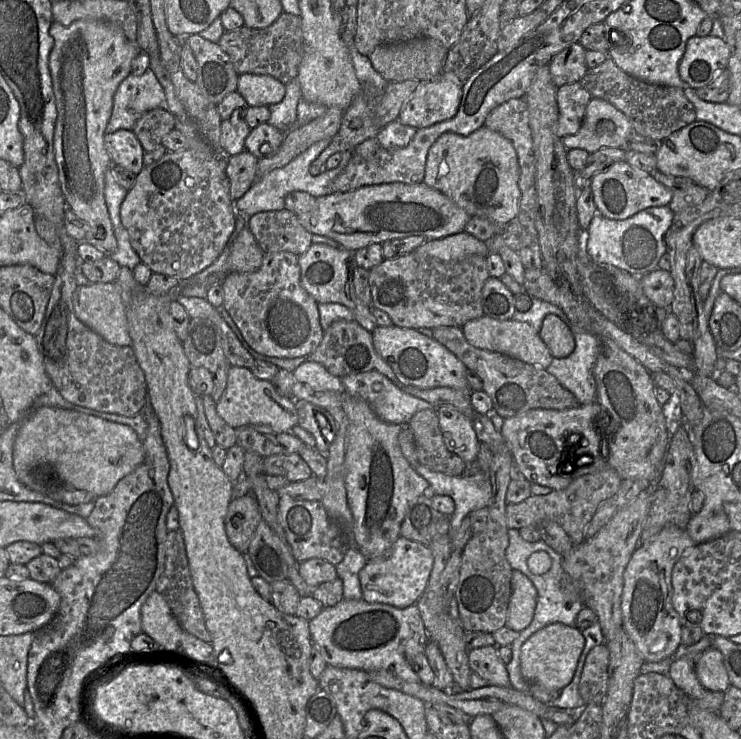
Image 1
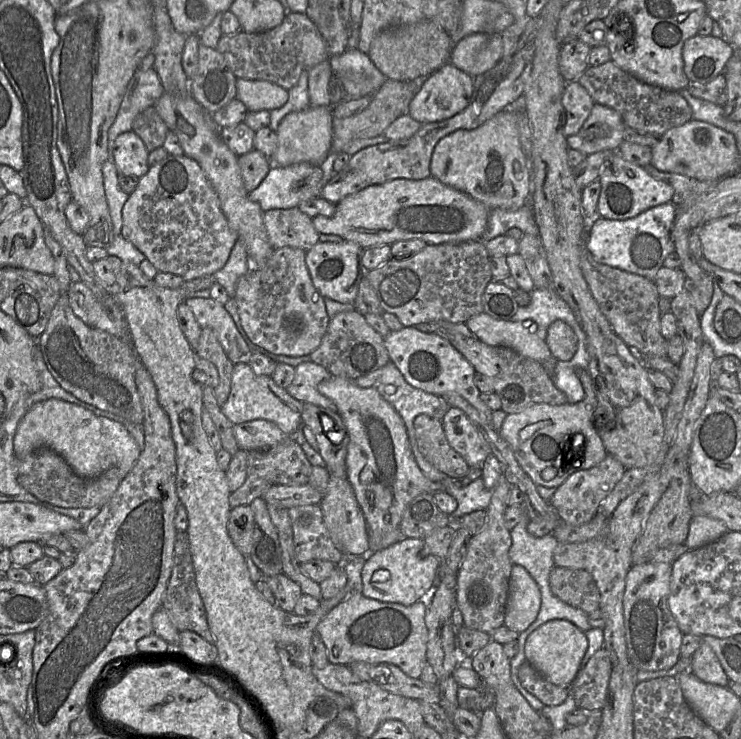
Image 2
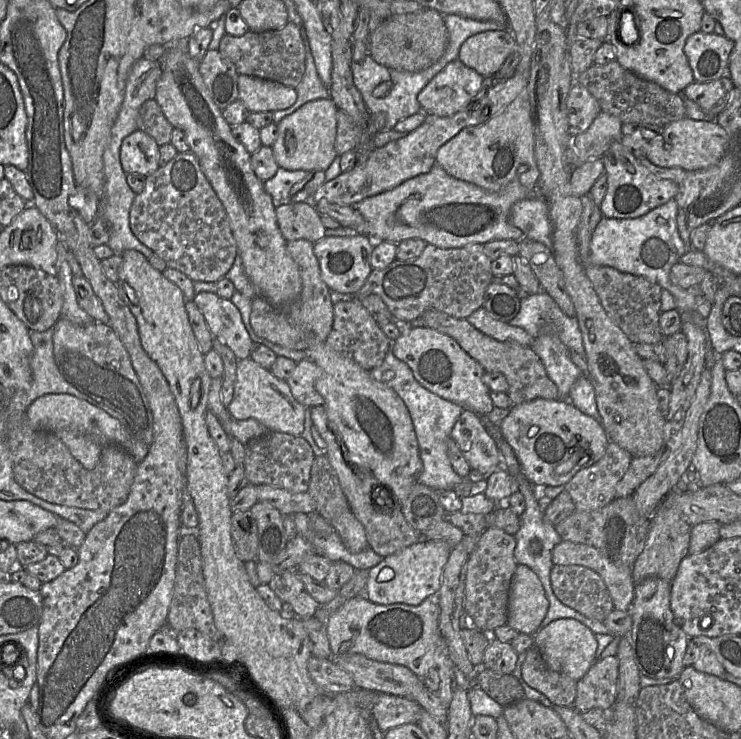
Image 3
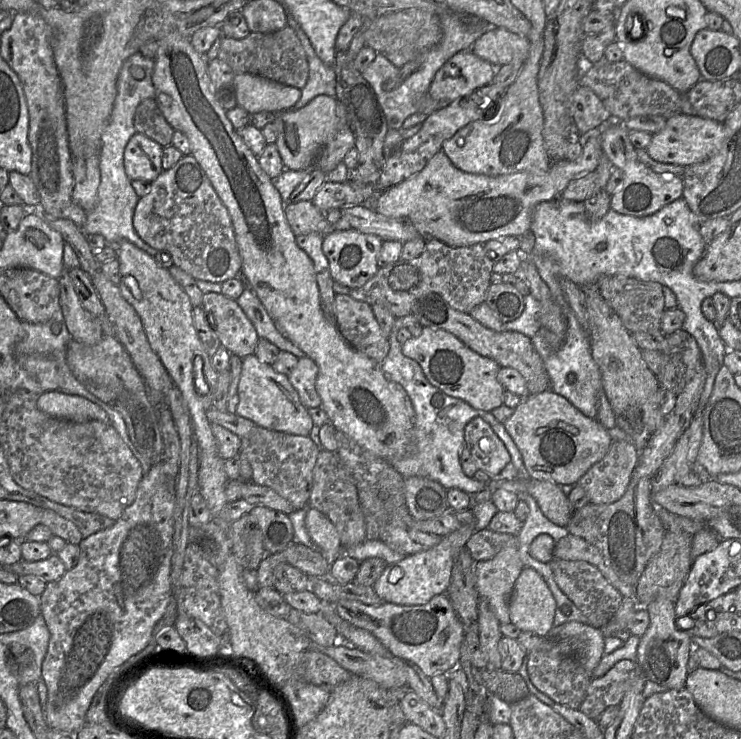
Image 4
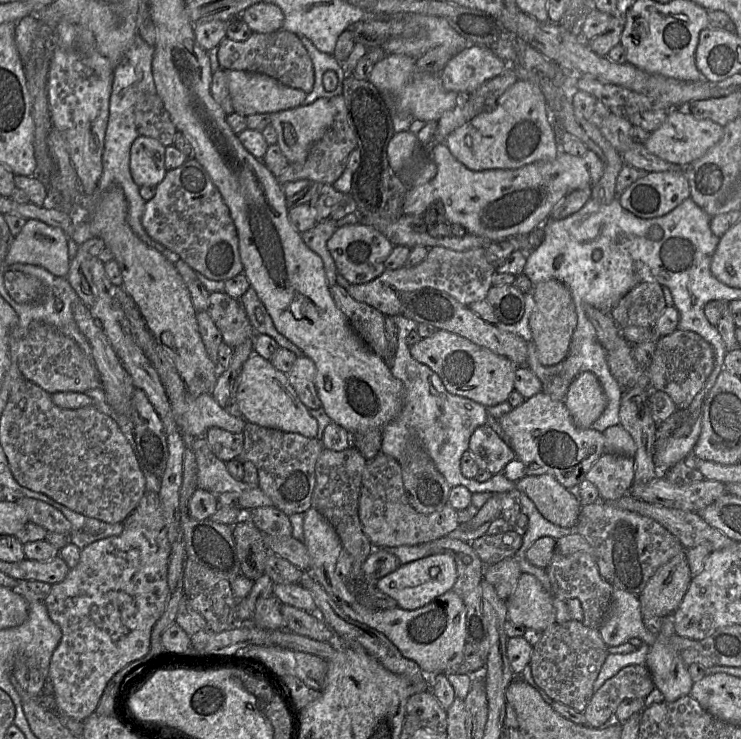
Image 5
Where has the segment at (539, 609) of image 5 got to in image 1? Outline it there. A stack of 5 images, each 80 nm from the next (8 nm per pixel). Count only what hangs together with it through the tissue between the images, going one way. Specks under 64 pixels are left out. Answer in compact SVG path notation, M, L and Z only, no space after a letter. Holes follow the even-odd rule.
M512 569L505 625L517 632L527 628L534 617L537 597L537 589L532 581L521 571Z

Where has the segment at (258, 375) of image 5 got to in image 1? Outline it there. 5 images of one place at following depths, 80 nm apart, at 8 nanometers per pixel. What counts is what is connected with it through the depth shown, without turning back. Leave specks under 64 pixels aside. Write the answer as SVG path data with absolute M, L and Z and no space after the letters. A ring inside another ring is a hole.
M231 366L227 375L226 389L216 403L219 416L231 427L268 425L278 432L290 432L298 424L295 400L278 394L271 381L260 380L250 368Z

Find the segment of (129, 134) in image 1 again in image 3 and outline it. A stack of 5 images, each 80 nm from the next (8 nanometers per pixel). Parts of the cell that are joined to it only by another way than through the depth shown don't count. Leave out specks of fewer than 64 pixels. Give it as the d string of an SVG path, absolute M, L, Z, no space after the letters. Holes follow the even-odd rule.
M141 130L125 137L120 147L120 162L126 175L147 177L159 167L159 148L156 141Z

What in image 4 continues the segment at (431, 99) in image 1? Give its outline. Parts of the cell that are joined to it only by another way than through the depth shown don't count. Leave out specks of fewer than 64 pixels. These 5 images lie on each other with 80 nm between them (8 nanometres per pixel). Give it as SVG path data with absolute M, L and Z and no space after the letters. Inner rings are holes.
M471 49L461 51L435 74L428 94L440 105L448 105L492 83L496 70Z

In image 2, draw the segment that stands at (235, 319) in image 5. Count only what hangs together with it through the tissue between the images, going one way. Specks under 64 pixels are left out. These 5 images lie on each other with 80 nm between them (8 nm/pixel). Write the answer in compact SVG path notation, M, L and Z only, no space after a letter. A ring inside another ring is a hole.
M188 297L184 303L192 310L202 328L213 329L225 354L234 365L249 363L252 352L224 304L210 297Z

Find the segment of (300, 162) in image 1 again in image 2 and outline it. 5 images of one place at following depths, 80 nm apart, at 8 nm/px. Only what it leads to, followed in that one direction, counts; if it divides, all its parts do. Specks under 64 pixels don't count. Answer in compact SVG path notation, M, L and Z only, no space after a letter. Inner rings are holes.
M301 162L290 166L274 166L257 188L249 193L249 198L257 202L265 212L271 209L289 209L297 207L304 200L320 197L323 187L328 183L324 176L315 184L304 184L304 179L311 173L313 165Z

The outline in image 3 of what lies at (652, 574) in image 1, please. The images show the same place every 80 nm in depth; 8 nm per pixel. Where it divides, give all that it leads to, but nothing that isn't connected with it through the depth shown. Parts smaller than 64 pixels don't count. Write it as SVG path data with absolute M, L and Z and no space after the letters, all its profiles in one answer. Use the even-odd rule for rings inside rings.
M650 577L635 585L635 594L629 613L632 627L626 634L641 675L654 679L677 679L684 666L683 658L689 637L675 623L671 606L671 583Z

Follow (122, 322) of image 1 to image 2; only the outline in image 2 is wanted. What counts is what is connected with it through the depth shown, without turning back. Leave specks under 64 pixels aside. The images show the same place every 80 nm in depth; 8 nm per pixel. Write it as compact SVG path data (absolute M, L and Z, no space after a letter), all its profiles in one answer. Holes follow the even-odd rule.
M82 281L71 282L68 289L73 313L86 325L120 337L120 328L110 318L92 290Z

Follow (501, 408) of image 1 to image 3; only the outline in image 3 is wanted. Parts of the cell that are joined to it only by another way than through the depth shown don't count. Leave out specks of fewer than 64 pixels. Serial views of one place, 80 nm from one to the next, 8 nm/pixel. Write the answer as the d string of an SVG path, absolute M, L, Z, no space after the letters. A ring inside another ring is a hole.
M435 309L426 310L420 317L428 328L452 337L469 356L484 368L485 372L503 374L509 384L507 395L512 406L539 398L560 399L557 386L548 377L543 362L531 346L523 346L514 341L495 340L476 329L467 319L454 318Z

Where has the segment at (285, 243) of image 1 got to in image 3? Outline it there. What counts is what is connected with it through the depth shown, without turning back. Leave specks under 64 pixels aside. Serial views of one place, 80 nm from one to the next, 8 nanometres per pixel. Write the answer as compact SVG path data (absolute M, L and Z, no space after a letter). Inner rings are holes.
M311 201L281 205L275 212L279 229L287 242L305 239L315 244L326 237L321 215Z

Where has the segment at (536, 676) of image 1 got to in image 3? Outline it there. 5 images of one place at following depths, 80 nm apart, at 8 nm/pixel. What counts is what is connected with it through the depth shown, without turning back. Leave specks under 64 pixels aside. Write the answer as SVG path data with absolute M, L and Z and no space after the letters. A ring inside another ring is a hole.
M564 618L552 621L534 635L534 647L539 651L547 666L573 680L581 679L596 661L597 640L595 634L575 619Z

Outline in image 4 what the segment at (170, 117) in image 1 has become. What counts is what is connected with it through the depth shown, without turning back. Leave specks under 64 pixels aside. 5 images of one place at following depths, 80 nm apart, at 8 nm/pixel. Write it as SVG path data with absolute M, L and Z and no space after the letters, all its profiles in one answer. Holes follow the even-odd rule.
M155 98L143 100L137 107L134 126L143 134L166 147L172 143L174 129L162 114Z

